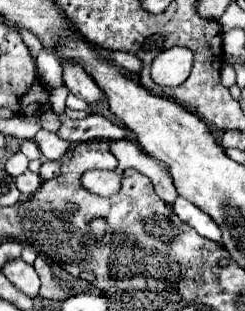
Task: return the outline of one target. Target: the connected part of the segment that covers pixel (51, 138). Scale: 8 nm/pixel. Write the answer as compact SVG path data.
M39 129L37 135L33 137L33 141L39 145L41 153L43 153L45 159L49 159L49 161L61 159L61 157L69 151L69 147L71 147L71 145L67 145L67 141L59 139L57 133L51 133L51 131L47 131L47 129Z

